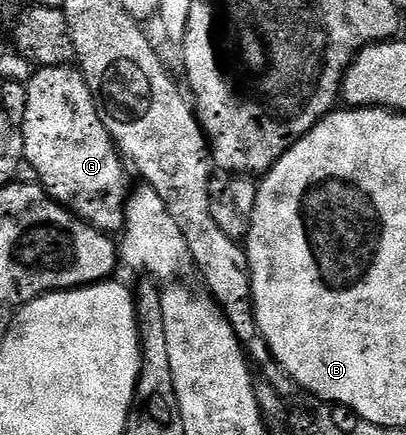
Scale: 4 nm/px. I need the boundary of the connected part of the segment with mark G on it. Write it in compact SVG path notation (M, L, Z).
M58 64L54 68L37 68L25 84L26 116L20 130L25 147L24 163L33 167L36 179L45 193L73 215L106 234L117 234L125 226L125 202L131 195L131 183L125 173L126 161L97 113L97 103L85 81L85 75L76 67Z

